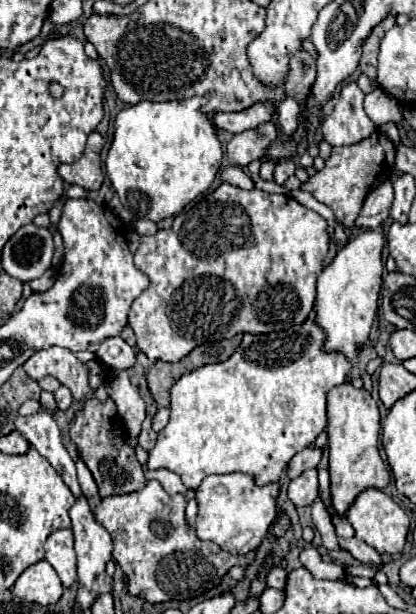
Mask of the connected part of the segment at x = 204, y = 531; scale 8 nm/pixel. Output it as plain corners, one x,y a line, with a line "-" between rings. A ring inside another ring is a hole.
241,472
205,478
201,486
195,490
195,500
199,508
195,524
197,536
201,540
211,540
219,544
227,552
237,552
241,556
257,550
265,540
269,526
277,518
279,490
281,490
279,482
271,482
269,486
257,486
253,482
253,476
-
239,536
251,536
251,538
245,544
239,544

